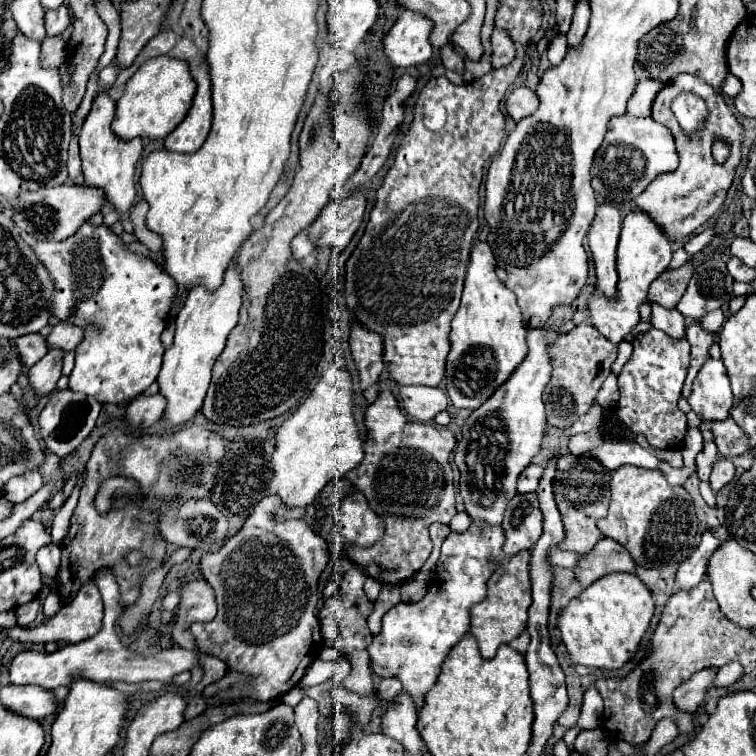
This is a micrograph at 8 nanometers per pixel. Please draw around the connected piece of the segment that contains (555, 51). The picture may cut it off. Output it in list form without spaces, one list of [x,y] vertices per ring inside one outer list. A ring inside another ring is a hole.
[[[559,34],[553,38],[549,50],[547,50],[547,56],[549,56],[549,62],[553,66],[557,66],[563,58],[565,58],[565,52],[567,52],[567,36],[565,34]]]

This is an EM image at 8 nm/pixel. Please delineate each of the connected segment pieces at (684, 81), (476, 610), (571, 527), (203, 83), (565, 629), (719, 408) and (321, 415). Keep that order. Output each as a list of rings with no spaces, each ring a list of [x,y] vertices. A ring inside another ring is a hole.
[[[679,74],[675,80],[671,80],[655,98],[653,102],[653,114],[651,114],[657,122],[665,124],[673,136],[675,136],[675,144],[677,144],[677,152],[679,152],[679,168],[673,172],[665,172],[661,176],[657,176],[657,180],[653,180],[653,184],[649,184],[637,198],[637,206],[641,210],[645,210],[649,216],[653,216],[653,220],[665,230],[665,234],[671,240],[683,238],[693,234],[701,224],[705,224],[725,202],[727,190],[733,182],[735,176],[735,168],[741,164],[741,148],[743,148],[743,138],[745,138],[745,128],[739,124],[739,120],[735,118],[735,114],[729,110],[729,106],[723,102],[723,96],[715,94],[711,88],[703,88],[703,84],[699,80],[693,80],[689,74]],[[681,92],[693,92],[699,94],[701,98],[705,98],[707,102],[707,116],[703,120],[703,126],[697,128],[697,132],[693,132],[693,136],[685,136],[681,132],[681,126],[677,124],[677,120],[673,120],[673,112],[671,112],[671,100],[677,98],[677,94]],[[715,136],[723,136],[731,142],[731,156],[725,164],[715,164],[713,156],[711,156],[711,144]]]
[[[517,552],[499,570],[497,582],[495,572],[487,582],[487,598],[473,606],[471,612],[471,634],[477,638],[479,652],[483,658],[493,658],[497,648],[517,638],[527,626],[527,608],[531,606],[531,578],[529,578],[531,552]]]
[[[563,454],[557,460],[553,492],[567,530],[567,538],[559,544],[561,550],[571,550],[583,556],[585,552],[593,550],[593,544],[605,538],[601,536],[601,532],[597,532],[597,520],[601,520],[601,516],[605,516],[609,508],[609,480],[611,480],[611,472],[605,472],[605,468],[601,468],[601,464],[593,460],[593,456]]]
[[[197,60],[189,62],[191,74],[197,82],[197,94],[185,120],[165,138],[165,148],[173,152],[195,152],[203,146],[211,130],[211,82],[209,70]]]
[[[607,574],[561,610],[557,626],[573,662],[613,670],[625,666],[635,656],[653,612],[653,594],[635,574]]]
[[[709,358],[699,370],[693,392],[689,396],[691,410],[701,416],[703,422],[727,420],[729,410],[733,408],[733,394],[729,386],[729,374],[721,360]]]
[[[333,362],[331,368],[327,368],[317,386],[311,390],[311,394],[303,400],[303,404],[287,418],[281,428],[277,430],[277,446],[273,452],[273,480],[269,482],[269,494],[281,496],[289,508],[295,506],[307,506],[315,500],[315,496],[335,478],[347,476],[349,470],[357,468],[357,462],[363,460],[363,442],[357,430],[357,422],[353,418],[353,378],[351,372]]]

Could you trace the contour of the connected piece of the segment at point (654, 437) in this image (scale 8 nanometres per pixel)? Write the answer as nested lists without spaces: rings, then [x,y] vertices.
[[[649,330],[641,338],[633,340],[633,356],[625,364],[623,372],[617,376],[621,398],[613,410],[621,424],[625,424],[635,434],[643,434],[649,446],[675,448],[683,442],[687,432],[685,412],[679,410],[677,402],[681,398],[681,388],[689,370],[691,346],[685,340],[673,340],[661,330]]]

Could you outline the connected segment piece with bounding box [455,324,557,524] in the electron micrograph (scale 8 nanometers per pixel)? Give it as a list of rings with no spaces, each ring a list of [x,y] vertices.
[[[545,324],[541,328],[527,328],[529,354],[517,366],[517,370],[509,376],[509,380],[505,384],[501,384],[493,392],[493,396],[489,396],[489,400],[485,400],[485,404],[481,404],[477,410],[473,410],[471,416],[463,424],[463,430],[461,430],[463,440],[457,444],[455,464],[461,472],[461,480],[459,480],[461,496],[463,496],[465,508],[471,514],[473,522],[501,524],[507,502],[517,494],[517,478],[519,478],[521,470],[525,470],[525,466],[529,466],[531,458],[541,448],[543,432],[547,428],[547,412],[545,412],[545,404],[543,404],[541,396],[543,396],[543,390],[549,382],[551,368],[553,368],[553,358],[549,356],[549,348],[551,348],[549,336],[555,336],[555,334],[557,332],[549,324]]]

